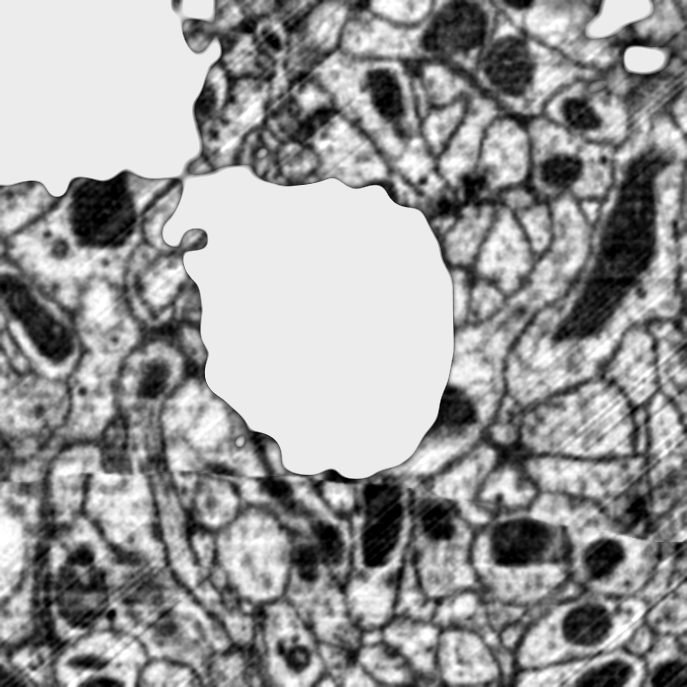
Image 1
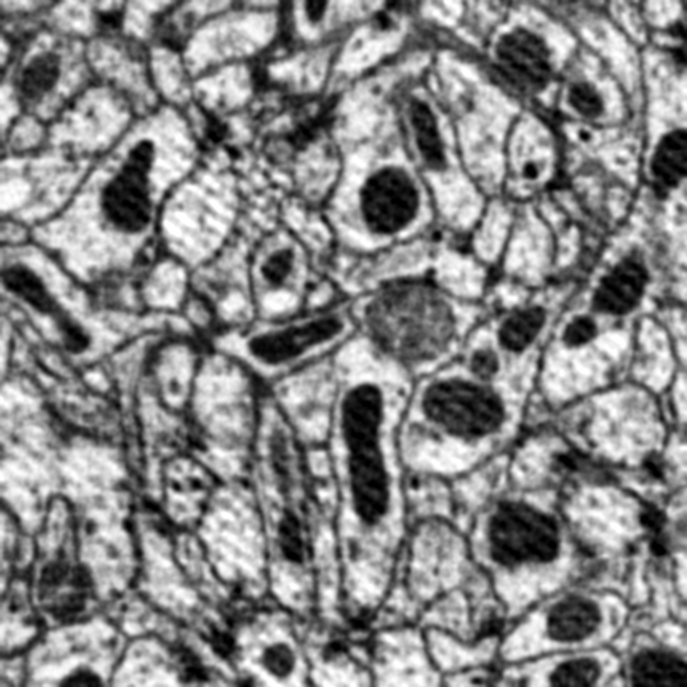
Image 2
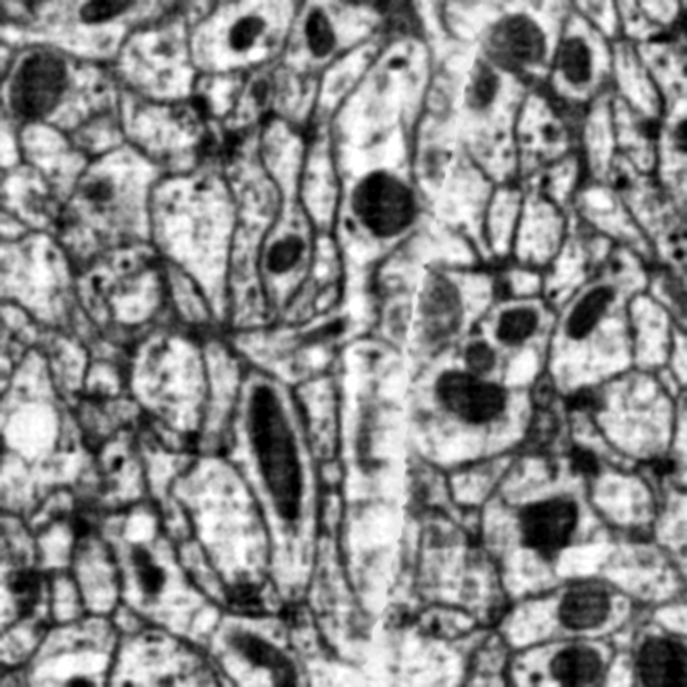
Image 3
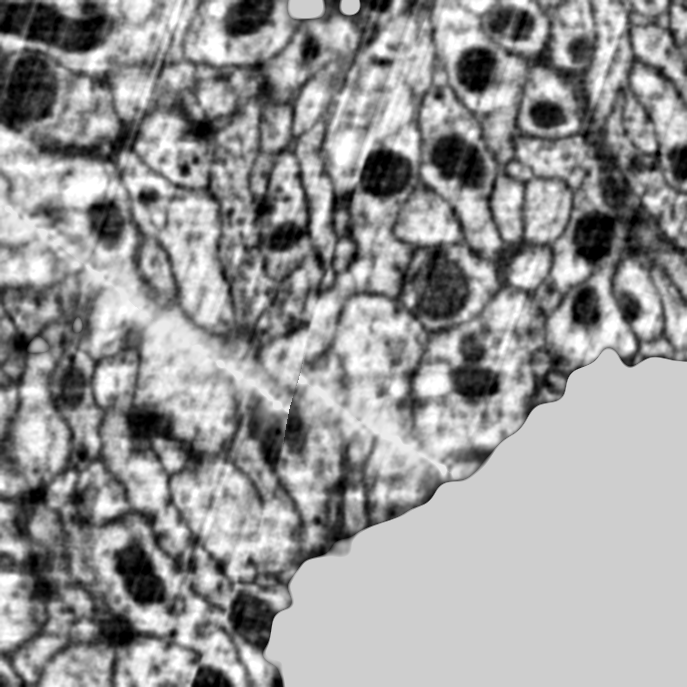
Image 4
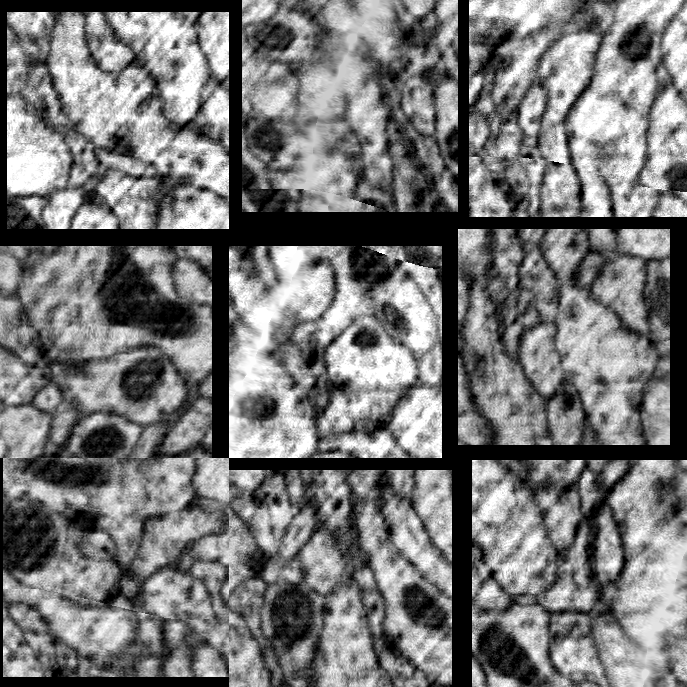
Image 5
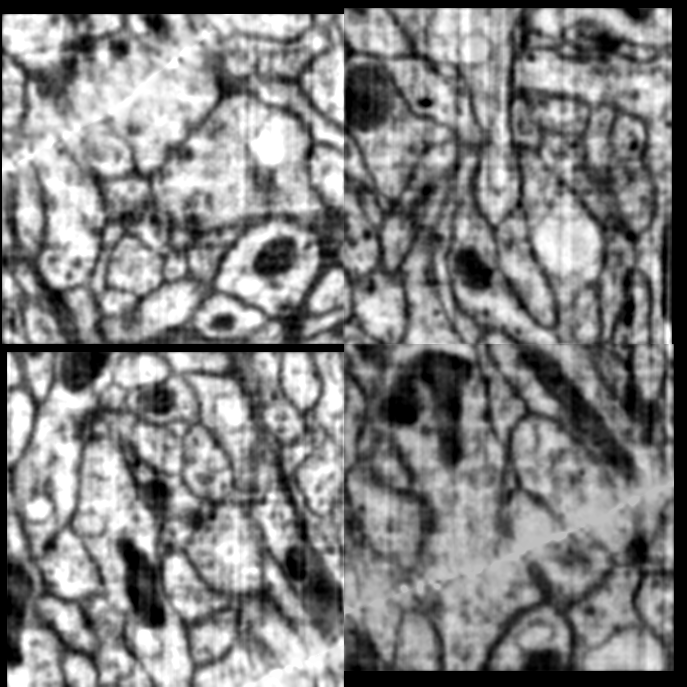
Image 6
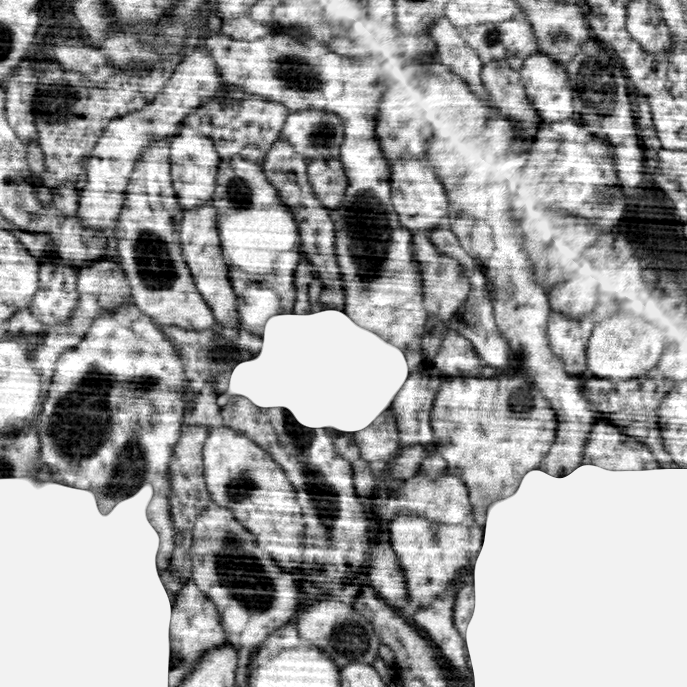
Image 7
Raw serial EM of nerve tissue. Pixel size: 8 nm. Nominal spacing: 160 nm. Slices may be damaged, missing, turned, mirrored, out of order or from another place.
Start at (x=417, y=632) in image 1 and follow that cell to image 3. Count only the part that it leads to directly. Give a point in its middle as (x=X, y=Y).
(x=413, y=675)

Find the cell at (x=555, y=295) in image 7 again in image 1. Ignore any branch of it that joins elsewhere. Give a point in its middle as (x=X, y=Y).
(x=486, y=299)

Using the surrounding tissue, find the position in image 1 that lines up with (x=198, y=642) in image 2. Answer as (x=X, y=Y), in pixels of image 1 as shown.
(x=218, y=644)

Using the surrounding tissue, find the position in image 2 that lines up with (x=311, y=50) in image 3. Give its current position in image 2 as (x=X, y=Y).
(x=313, y=42)

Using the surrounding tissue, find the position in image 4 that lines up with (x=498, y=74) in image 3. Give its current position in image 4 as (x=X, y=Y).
(x=496, y=61)

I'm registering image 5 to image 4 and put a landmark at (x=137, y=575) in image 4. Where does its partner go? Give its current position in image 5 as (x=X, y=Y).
(x=154, y=121)

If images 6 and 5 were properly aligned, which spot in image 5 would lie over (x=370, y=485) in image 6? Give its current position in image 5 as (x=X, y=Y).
(x=65, y=65)

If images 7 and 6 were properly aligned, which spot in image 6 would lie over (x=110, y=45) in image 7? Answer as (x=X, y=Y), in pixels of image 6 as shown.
(x=423, y=50)

